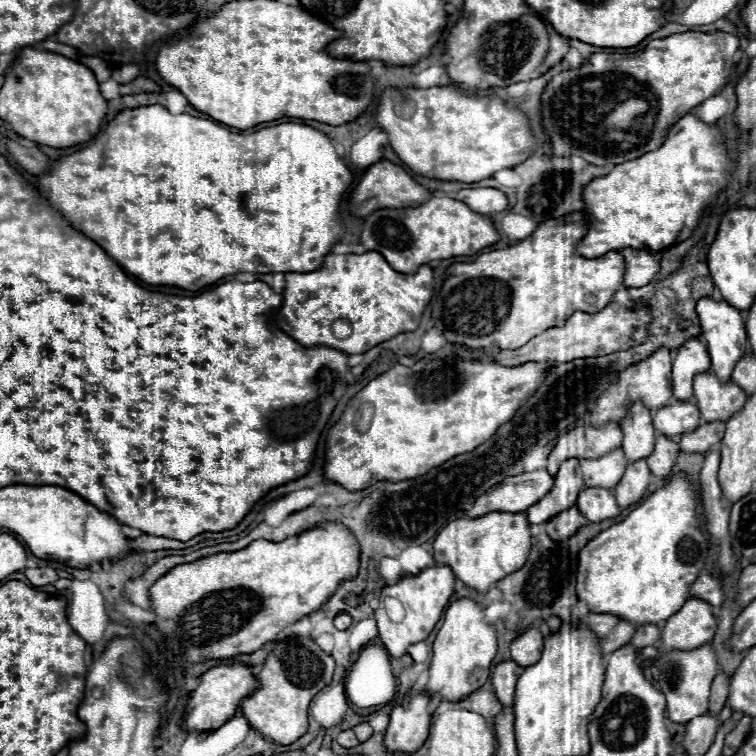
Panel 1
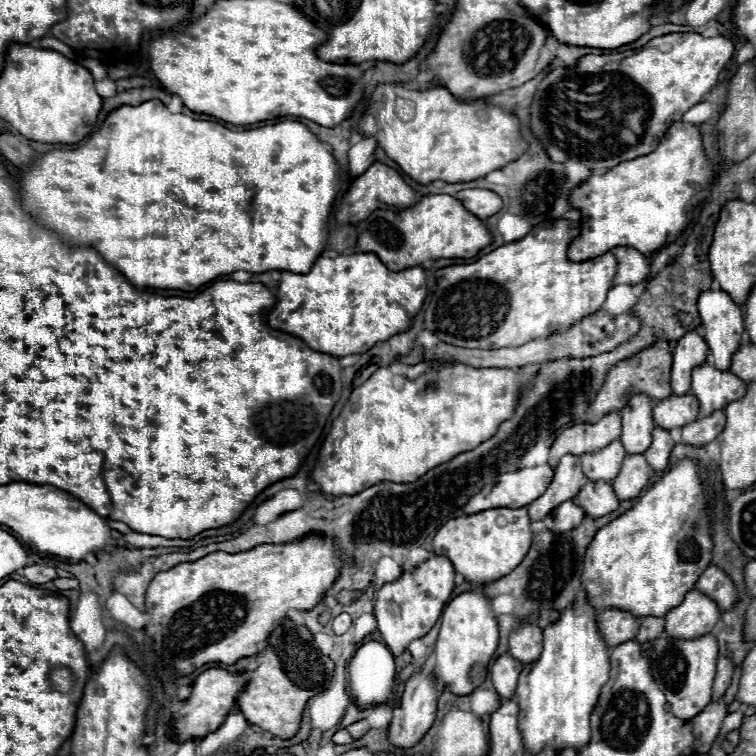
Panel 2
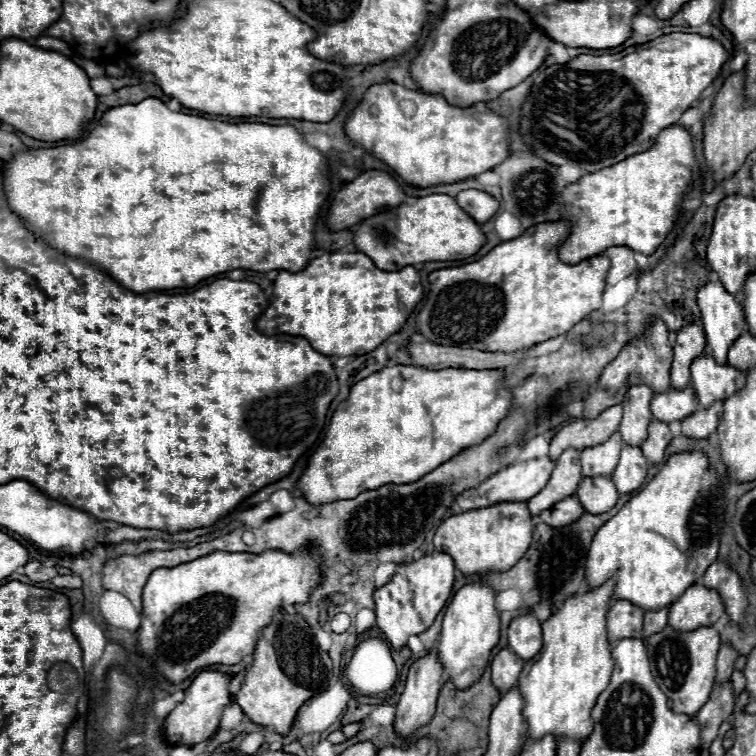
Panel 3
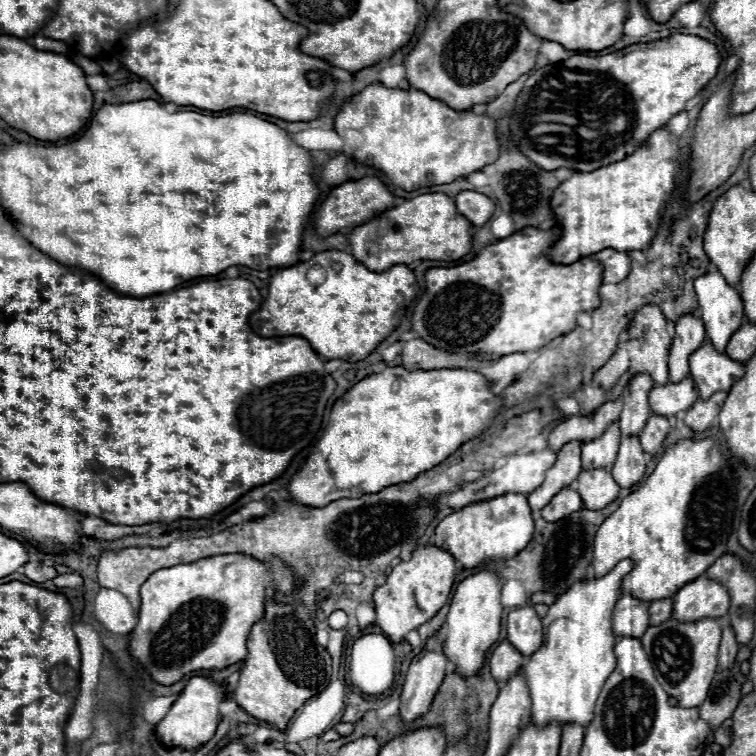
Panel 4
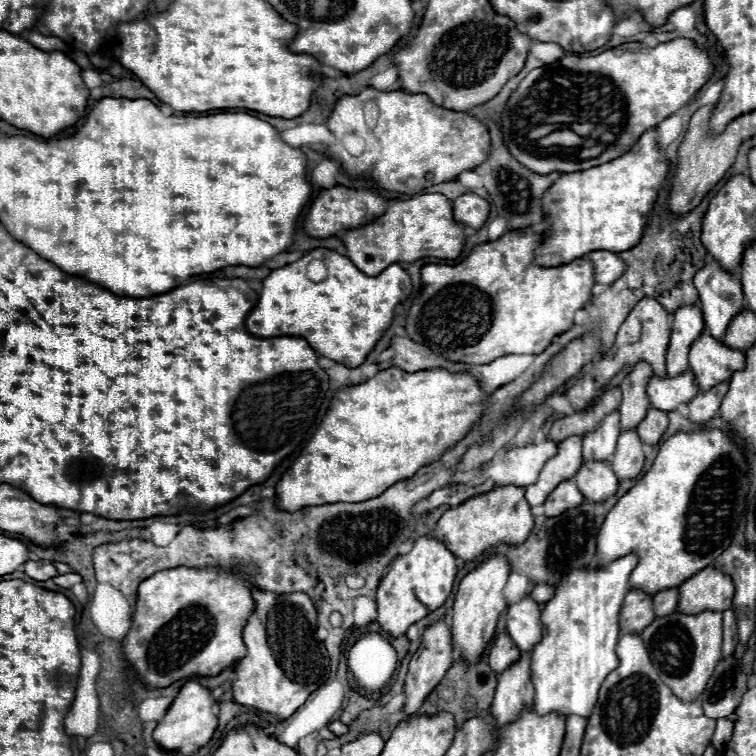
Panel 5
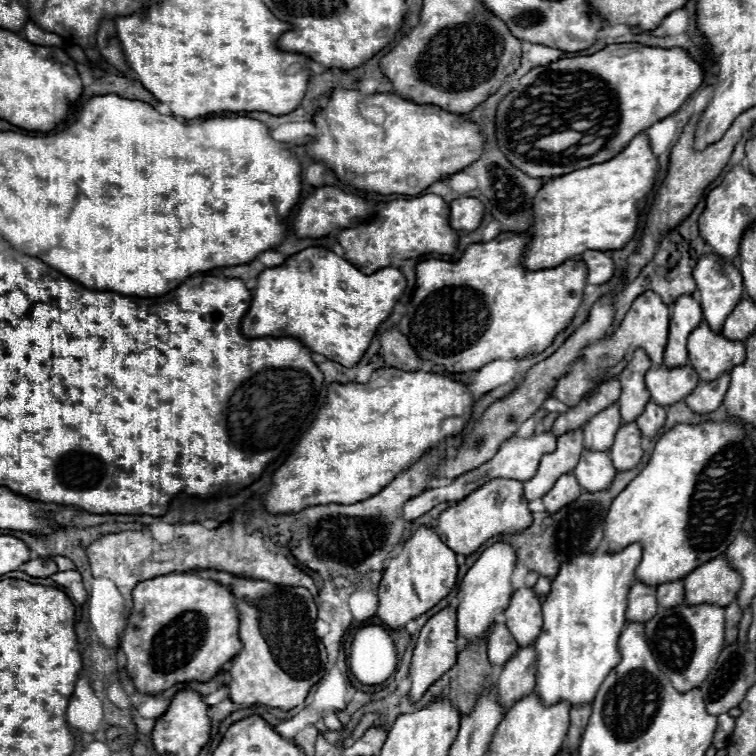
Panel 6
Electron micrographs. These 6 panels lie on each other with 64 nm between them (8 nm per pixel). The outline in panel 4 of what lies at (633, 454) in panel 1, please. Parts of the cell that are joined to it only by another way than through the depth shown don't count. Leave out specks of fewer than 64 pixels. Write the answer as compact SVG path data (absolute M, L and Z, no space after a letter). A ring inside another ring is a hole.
M638 374L624 388L624 394L622 394L624 408L618 420L622 436L640 436L640 432L644 430L644 424L648 422L648 416L650 416L648 392L652 390L652 386L654 384L648 374Z

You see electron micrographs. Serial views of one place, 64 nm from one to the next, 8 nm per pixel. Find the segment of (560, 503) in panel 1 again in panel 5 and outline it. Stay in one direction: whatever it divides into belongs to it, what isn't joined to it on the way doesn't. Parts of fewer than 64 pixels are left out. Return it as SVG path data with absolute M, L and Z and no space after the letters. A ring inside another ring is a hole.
M570 436L558 444L558 454L546 462L536 484L526 488L526 500L530 506L542 506L550 492L564 480L576 476L582 466L582 438Z

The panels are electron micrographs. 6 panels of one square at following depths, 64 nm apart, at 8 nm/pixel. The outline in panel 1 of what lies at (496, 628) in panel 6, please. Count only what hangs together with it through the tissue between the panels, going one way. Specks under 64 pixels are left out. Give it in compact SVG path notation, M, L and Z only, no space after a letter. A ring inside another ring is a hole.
M508 660L508 662L500 662L494 668L494 676L492 676L492 684L494 684L494 692L498 702L504 708L510 708L514 702L514 688L518 682L518 676L522 674L522 666L518 666L516 662Z

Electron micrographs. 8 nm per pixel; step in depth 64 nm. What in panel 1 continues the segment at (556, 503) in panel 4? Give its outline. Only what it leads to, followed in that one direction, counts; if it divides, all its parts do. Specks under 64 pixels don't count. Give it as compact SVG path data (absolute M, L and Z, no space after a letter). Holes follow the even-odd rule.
M568 508L564 512L560 512L558 516L554 516L550 522L546 522L546 534L554 540L554 542L564 542L570 536L574 536L588 520L584 520L584 516L578 512L578 508Z

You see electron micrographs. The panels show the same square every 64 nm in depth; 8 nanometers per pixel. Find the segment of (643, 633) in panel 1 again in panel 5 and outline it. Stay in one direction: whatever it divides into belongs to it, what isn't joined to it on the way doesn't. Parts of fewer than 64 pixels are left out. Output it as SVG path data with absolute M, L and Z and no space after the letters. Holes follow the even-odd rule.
M678 588L664 590L664 592L656 594L654 596L654 614L656 614L656 618L672 614L676 610L676 604L678 604Z

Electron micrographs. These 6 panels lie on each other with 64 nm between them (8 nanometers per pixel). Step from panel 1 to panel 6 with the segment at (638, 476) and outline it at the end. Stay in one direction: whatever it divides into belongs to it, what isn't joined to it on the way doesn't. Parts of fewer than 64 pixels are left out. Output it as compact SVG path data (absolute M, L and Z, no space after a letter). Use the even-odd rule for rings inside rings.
M634 422L620 426L620 430L616 432L616 440L614 440L608 454L610 454L618 472L632 470L640 464L640 458L642 458L640 430Z

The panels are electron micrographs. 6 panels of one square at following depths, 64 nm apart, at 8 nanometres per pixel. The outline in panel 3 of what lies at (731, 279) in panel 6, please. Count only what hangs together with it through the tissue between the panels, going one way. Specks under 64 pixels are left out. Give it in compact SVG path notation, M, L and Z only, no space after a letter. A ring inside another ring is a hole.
M708 282L706 286L698 288L698 306L702 312L708 348L718 364L726 364L730 346L746 330L742 306L724 290L720 282Z

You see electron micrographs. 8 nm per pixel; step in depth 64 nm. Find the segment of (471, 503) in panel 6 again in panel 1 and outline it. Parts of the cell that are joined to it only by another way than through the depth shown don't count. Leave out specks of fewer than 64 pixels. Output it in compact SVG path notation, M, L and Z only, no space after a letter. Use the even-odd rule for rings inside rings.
M490 512L480 518L454 520L444 530L440 530L434 540L434 562L440 566L450 566L454 576L462 580L468 588L486 594L492 584L526 564L530 546L530 524L524 512Z

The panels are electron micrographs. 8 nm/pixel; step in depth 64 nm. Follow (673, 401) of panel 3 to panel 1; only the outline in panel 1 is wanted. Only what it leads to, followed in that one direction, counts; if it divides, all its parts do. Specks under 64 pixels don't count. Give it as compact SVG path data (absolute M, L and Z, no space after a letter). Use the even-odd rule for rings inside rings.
M674 400L670 406L658 410L654 414L654 428L658 434L666 438L684 436L700 426L700 410L696 408L694 400L678 402Z

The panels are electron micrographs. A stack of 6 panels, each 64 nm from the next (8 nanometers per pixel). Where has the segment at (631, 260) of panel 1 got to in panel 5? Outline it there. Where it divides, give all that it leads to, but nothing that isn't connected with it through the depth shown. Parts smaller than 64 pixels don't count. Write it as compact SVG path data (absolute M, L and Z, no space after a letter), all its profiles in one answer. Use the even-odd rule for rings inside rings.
M596 250L590 252L586 258L592 260L596 266L596 284L612 284L626 272L624 260L614 252Z

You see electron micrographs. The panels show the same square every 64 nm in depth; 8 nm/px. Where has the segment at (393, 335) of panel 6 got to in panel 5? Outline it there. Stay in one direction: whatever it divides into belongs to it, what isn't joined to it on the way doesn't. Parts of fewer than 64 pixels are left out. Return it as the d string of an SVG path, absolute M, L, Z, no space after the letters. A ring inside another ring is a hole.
M392 338L390 348L396 350L396 356L392 358L394 366L406 370L406 372L418 372L418 370L430 370L430 368L446 368L456 370L456 362L446 360L444 356L432 352L428 346L414 342L410 338Z

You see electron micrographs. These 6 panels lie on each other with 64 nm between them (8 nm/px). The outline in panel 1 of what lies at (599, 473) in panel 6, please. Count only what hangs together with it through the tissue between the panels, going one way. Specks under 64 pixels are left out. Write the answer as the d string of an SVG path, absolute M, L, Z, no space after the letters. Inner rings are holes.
M586 488L580 492L578 510L586 516L588 522L602 522L602 520L612 520L620 514L616 498L612 496L610 490L604 488Z

